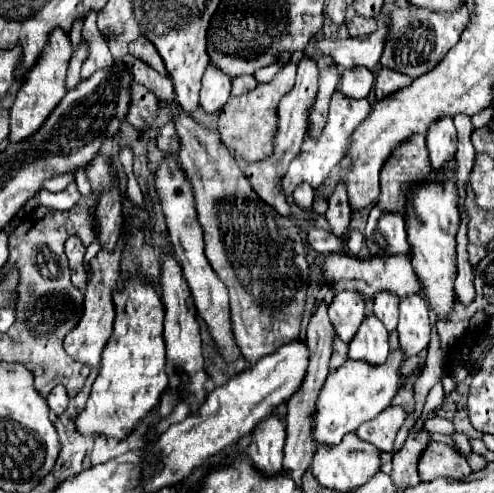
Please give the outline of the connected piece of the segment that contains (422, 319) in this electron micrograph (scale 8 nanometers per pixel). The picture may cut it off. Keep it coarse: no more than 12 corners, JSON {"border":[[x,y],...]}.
{"border":[[421,294],[401,300],[401,348],[413,358],[429,344],[429,308]]}

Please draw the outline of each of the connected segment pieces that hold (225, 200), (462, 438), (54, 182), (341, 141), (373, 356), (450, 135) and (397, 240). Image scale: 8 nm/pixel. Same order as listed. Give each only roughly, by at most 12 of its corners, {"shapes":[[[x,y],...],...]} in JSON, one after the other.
{"shapes":[[[177,110],[175,158],[253,366],[299,338],[301,232],[217,132]],[[455,432],[450,437],[458,451],[466,457],[471,453],[469,437]],[[74,174],[55,176],[46,180],[44,189],[60,192],[73,181]],[[333,92],[319,138],[305,136],[281,180],[283,194],[317,188],[371,104]],[[367,316],[349,344],[349,358],[383,364],[387,330]],[[447,116],[427,132],[431,168],[447,170],[457,152],[457,130]],[[371,208],[363,236],[373,256],[409,252],[403,214]]]}

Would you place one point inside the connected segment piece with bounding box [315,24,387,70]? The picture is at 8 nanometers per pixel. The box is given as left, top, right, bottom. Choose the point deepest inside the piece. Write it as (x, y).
(365, 51)

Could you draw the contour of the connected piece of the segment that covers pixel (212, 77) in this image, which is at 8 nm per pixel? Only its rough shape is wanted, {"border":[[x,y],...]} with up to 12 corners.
{"border":[[207,66],[201,108],[207,114],[227,104],[231,78]]}

